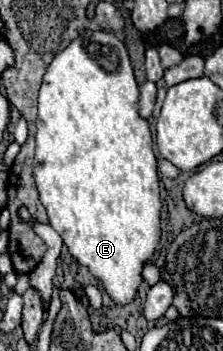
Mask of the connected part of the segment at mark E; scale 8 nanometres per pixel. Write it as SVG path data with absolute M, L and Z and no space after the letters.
M86 30L76 40L72 40L66 50L62 50L60 54L54 56L54 60L46 68L44 82L40 86L36 128L38 128L38 132L36 132L34 180L36 180L38 194L40 194L40 202L44 204L46 212L48 212L50 226L62 236L62 240L68 246L70 254L80 264L88 266L88 270L102 282L104 290L110 294L110 298L116 304L132 302L134 296L136 296L136 290L138 290L138 286L142 282L142 276L140 276L142 266L144 266L146 260L152 258L152 254L154 254L154 250L158 246L158 240L160 240L160 208L162 208L162 202L160 202L160 186L158 186L158 174L156 174L156 156L154 156L154 150L152 150L152 134L150 134L148 122L138 116L138 84L134 80L128 50L126 50L124 42L114 36L114 32Z

